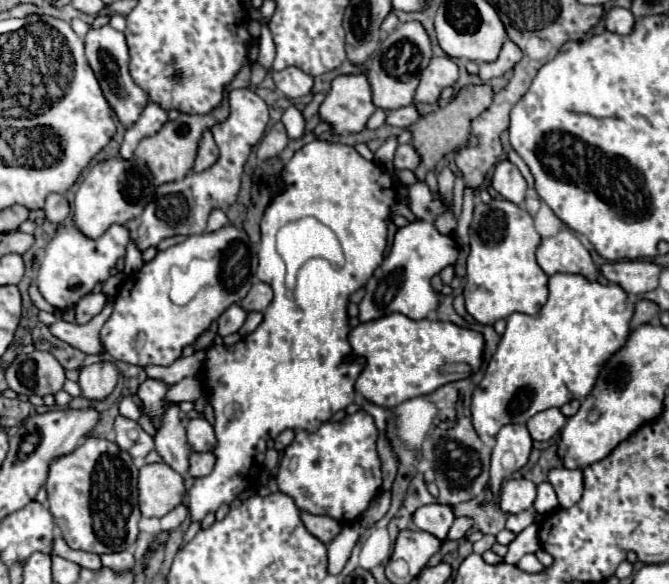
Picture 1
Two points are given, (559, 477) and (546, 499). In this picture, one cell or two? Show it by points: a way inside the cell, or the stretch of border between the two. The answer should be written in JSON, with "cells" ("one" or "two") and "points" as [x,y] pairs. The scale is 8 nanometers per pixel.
{"cells":"two","points":[[548,481],[549,483],[551,483],[553,489],[555,490],[555,493],[557,494],[559,508]]}

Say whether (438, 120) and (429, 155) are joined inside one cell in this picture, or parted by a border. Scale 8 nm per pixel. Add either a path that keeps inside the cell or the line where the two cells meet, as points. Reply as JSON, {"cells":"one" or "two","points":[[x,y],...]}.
{"cells":"one","points":[[432,138]]}

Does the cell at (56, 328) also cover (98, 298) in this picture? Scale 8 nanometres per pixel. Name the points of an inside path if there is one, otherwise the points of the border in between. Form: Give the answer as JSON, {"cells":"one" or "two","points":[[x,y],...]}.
{"cells":"two","points":[[74,322],[76,324],[85,324],[91,321],[91,319],[94,319],[95,315],[101,313],[103,307],[106,305],[108,298]]}

